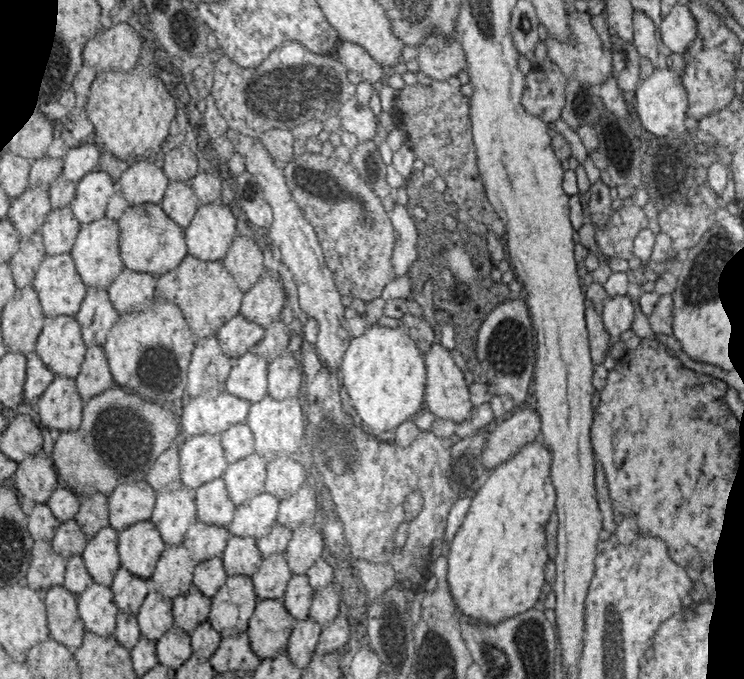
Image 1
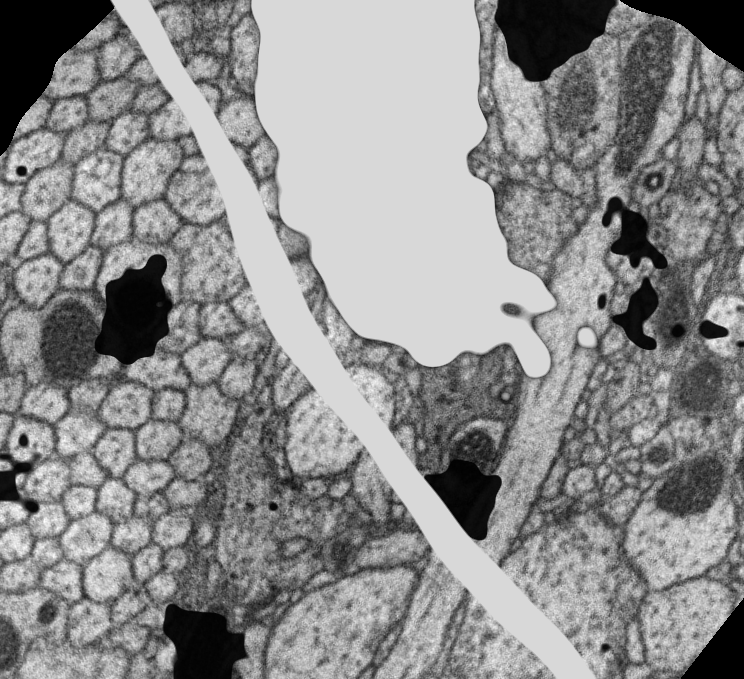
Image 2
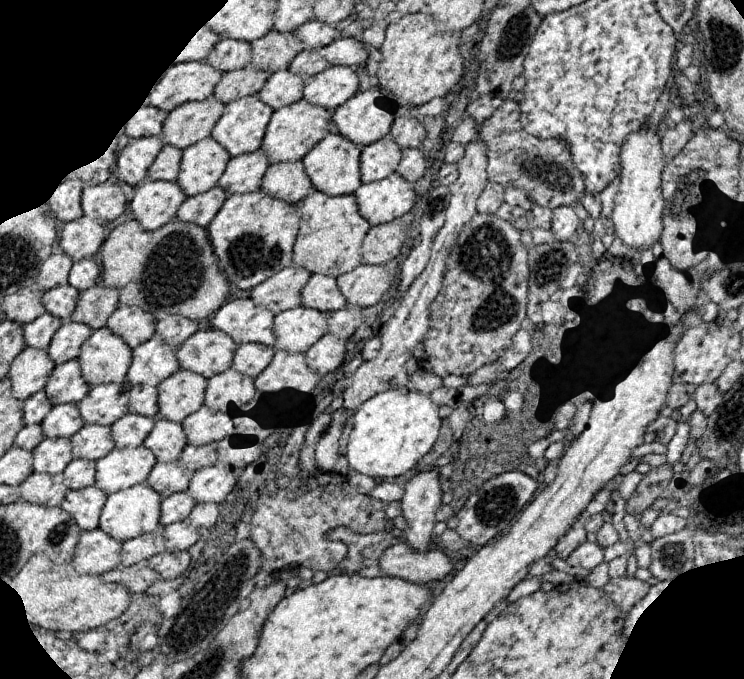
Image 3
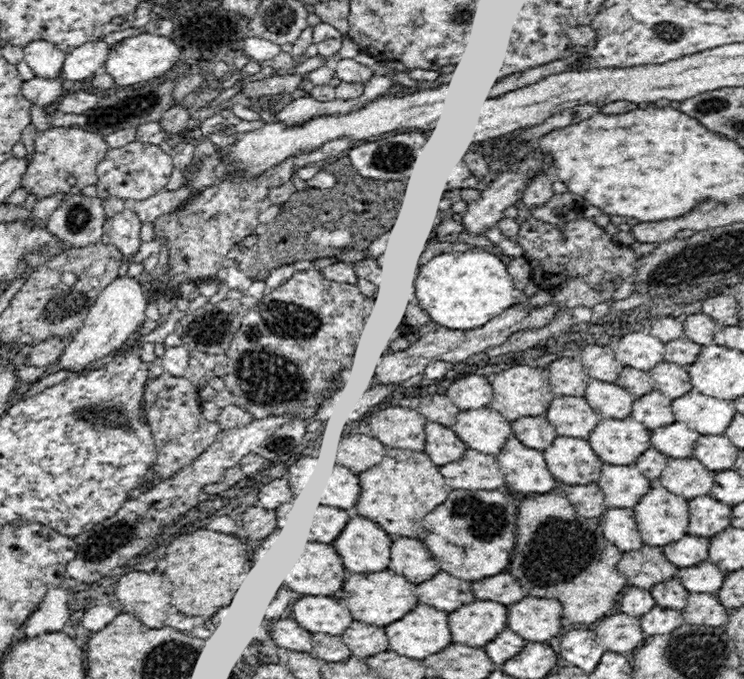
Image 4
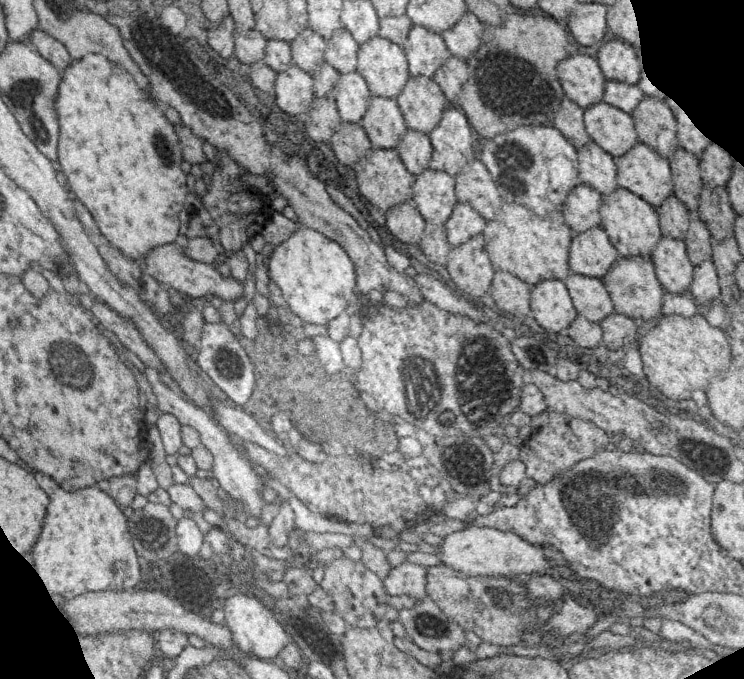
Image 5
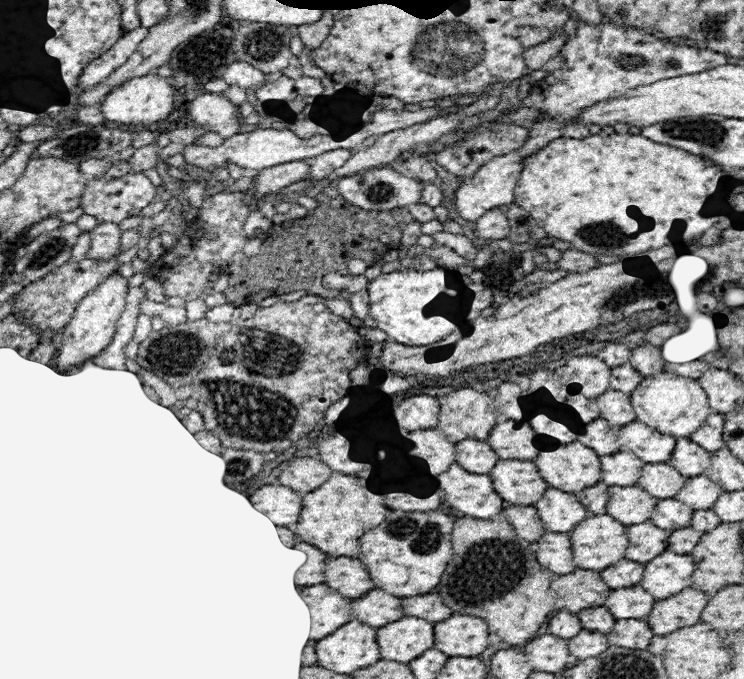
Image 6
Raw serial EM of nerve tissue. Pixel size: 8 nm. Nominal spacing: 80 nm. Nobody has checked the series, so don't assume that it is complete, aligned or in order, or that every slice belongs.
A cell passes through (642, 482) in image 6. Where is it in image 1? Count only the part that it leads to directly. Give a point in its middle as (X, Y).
(189, 610)

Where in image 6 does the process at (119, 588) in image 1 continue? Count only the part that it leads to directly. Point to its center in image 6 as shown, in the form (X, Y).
(646, 541)

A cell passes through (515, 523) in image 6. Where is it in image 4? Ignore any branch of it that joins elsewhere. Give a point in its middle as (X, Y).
(589, 501)

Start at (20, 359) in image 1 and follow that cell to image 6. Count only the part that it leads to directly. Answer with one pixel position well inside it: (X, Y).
(460, 675)

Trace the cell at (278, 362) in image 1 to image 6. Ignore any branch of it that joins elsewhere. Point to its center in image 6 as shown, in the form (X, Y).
(421, 413)

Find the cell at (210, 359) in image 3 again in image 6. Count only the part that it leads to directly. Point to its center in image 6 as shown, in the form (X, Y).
(520, 482)

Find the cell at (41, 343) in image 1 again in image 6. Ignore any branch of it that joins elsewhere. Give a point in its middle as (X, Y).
(404, 641)

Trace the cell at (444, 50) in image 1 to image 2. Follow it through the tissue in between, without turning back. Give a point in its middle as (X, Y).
(564, 177)

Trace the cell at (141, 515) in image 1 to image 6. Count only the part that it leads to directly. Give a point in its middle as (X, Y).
(555, 551)

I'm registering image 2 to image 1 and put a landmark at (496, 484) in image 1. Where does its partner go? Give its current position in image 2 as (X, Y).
(363, 577)

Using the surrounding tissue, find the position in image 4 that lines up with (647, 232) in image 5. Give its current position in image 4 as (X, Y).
(362, 606)

